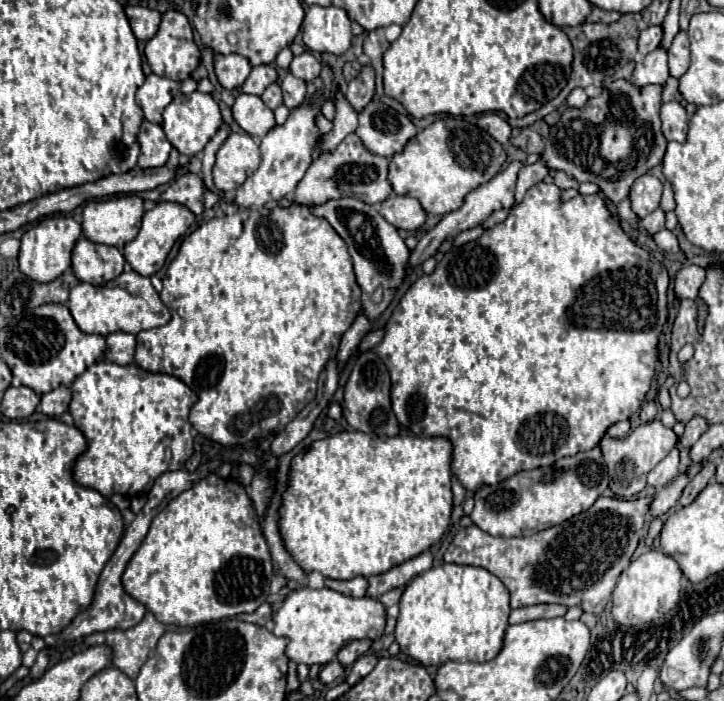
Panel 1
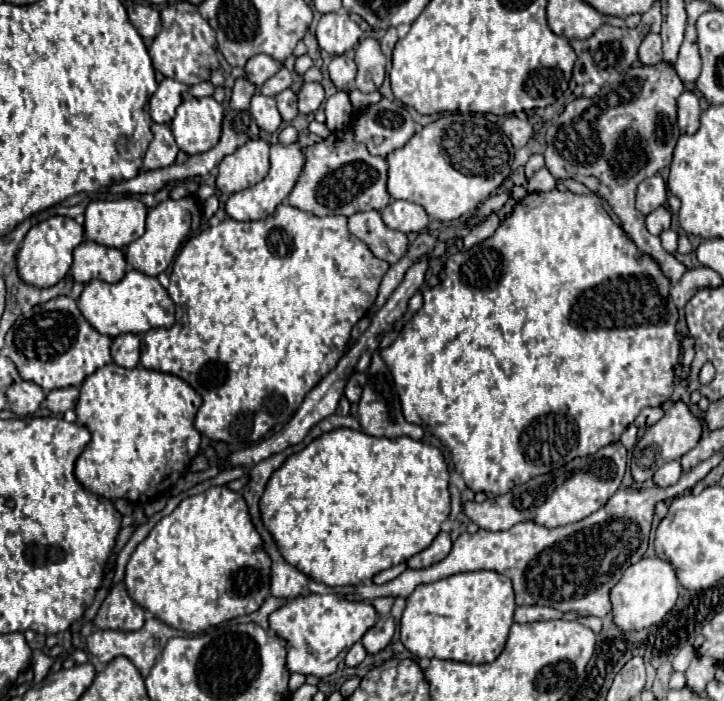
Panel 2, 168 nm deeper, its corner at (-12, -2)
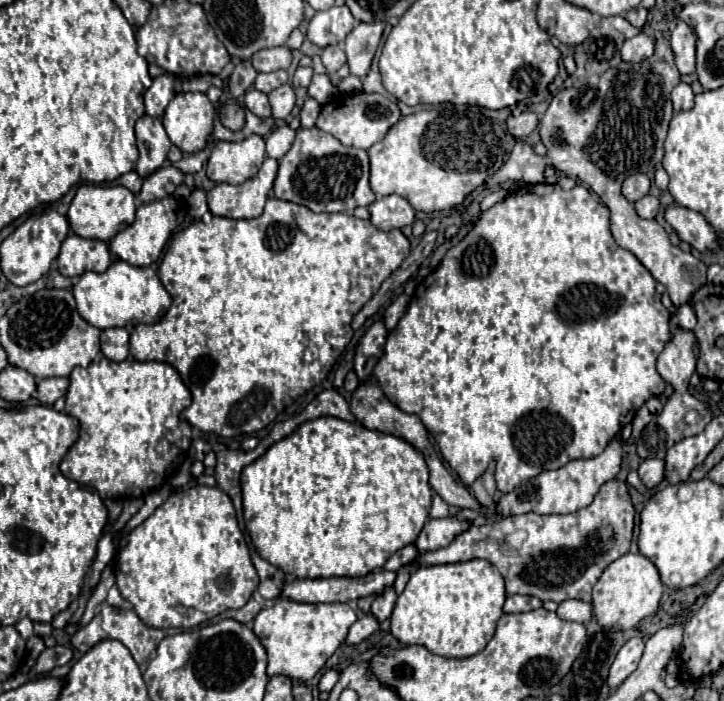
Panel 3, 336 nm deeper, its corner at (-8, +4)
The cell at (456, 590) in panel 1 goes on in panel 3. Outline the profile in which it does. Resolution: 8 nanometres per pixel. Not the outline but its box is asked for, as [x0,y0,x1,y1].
[390,560,504,658]

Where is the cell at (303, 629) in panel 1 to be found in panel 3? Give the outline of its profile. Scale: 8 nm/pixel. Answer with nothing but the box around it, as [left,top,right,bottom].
[252,598,358,682]

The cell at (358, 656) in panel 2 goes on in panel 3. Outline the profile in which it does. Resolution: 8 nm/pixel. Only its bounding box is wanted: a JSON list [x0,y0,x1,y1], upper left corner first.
[346,612,380,644]

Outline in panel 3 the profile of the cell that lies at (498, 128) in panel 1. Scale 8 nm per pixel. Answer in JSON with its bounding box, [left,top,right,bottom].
[506,110,538,138]

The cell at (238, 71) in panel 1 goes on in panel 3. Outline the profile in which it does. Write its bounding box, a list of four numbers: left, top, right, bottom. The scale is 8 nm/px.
[252,46,292,72]

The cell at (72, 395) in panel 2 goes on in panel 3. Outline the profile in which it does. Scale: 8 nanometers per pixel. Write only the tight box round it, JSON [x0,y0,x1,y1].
[36,378,70,406]

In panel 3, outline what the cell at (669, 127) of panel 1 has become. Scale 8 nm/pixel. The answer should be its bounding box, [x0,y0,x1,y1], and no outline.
[672,82,694,112]

